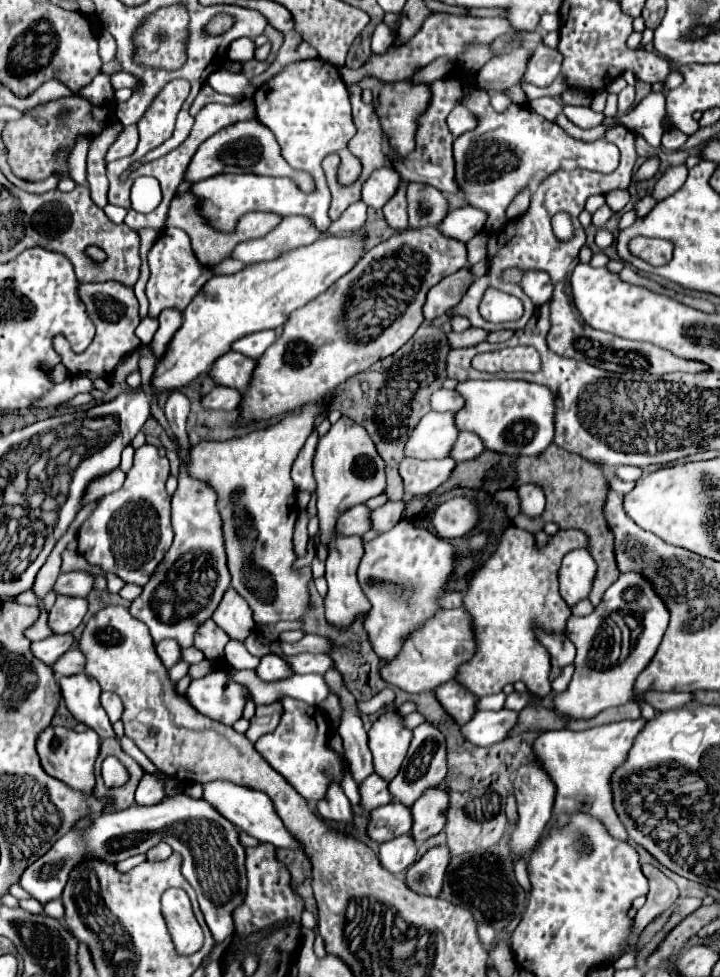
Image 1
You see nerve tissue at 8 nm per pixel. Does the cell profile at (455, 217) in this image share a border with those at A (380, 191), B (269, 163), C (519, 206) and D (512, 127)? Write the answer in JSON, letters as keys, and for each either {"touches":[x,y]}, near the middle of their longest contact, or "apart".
{"A":"apart","B":"apart","C":"apart","D":{"touches":[480,209]}}

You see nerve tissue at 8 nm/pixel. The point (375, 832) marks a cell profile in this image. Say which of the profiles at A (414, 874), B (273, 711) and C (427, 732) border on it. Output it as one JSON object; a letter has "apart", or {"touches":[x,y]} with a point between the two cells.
{"A":"apart","B":"apart","C":{"touches":[402,803]}}

